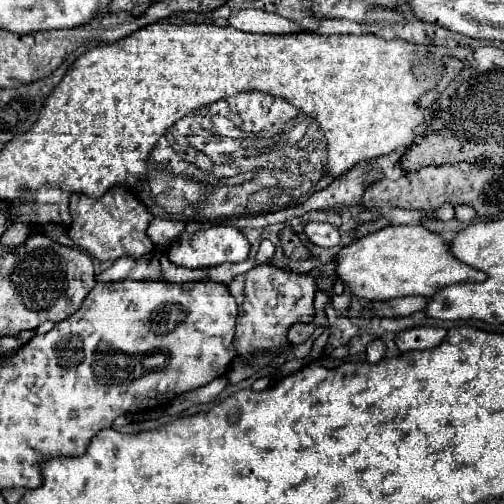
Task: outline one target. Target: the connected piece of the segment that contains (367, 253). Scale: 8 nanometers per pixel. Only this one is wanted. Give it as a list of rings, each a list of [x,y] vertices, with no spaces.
[[[384,226],[344,246],[336,256],[336,278],[354,296],[366,300],[392,300],[400,296],[432,296],[440,286],[454,282],[484,282],[486,274],[464,266],[446,250],[446,238],[422,226]]]

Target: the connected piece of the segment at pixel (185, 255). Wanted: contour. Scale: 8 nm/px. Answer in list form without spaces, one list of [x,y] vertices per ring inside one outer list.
[[[212,226],[212,228],[202,228],[196,232],[182,232],[176,242],[170,244],[166,250],[168,260],[176,262],[176,266],[184,268],[208,268],[208,266],[220,266],[224,262],[242,262],[248,258],[250,244],[246,236],[236,230],[234,226]]]

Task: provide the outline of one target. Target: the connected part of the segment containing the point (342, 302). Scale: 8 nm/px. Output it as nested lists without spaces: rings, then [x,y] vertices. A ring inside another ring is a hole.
[[[344,292],[341,295],[332,295],[331,301],[334,308],[340,312],[347,312],[350,310],[351,298],[349,292]]]

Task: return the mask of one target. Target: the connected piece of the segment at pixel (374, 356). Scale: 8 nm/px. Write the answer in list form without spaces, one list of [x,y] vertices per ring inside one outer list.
[[[380,338],[374,340],[374,342],[370,342],[368,348],[366,348],[366,354],[368,354],[368,358],[370,358],[372,364],[380,362],[384,358],[384,352],[386,352],[386,344]]]

